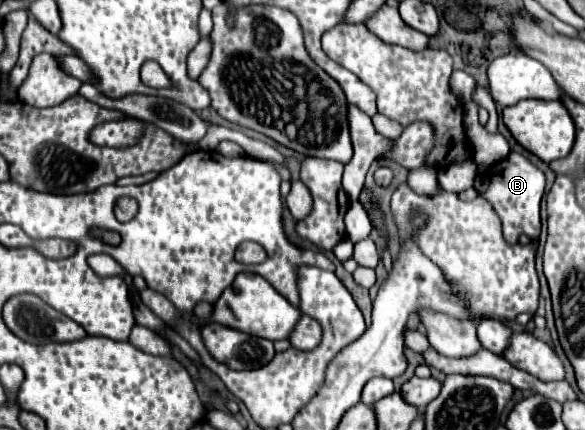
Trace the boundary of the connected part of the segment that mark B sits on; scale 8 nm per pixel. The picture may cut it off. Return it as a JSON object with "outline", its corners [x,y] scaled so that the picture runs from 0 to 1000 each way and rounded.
{"outline":[[[872,356],[865,370],[858,370],[855,379],[841,384],[834,393],[834,426],[838,430],[831,435],[831,444],[821,449],[821,458],[827,458],[841,477],[848,500],[855,505],[862,556],[872,570],[885,565],[889,547],[920,556],[920,547],[923,547],[923,467],[930,453],[930,402],[916,384],[909,384],[896,360]]]}

